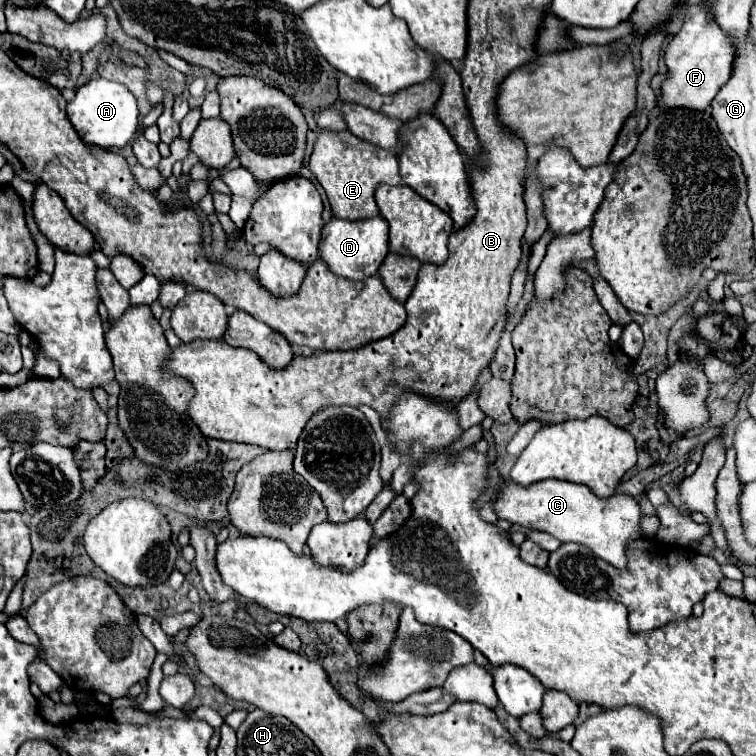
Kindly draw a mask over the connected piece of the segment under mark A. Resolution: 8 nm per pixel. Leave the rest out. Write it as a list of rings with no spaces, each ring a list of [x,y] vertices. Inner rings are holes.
[[[94,78],[90,82],[86,82],[74,96],[72,102],[68,102],[68,118],[72,122],[72,126],[76,128],[76,132],[82,136],[84,142],[88,144],[94,144],[94,146],[100,146],[100,148],[120,148],[120,146],[126,146],[132,136],[136,134],[138,130],[138,102],[136,102],[136,96],[122,84],[122,82],[114,82],[114,80],[106,80],[106,78]]]

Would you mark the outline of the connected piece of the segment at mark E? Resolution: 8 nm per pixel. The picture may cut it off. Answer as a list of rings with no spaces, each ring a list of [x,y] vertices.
[[[328,128],[318,130],[314,152],[310,156],[310,170],[326,190],[334,218],[344,220],[366,220],[370,216],[376,216],[378,214],[378,206],[374,202],[376,186],[402,184],[396,154],[366,142],[348,130],[344,132],[334,132]]]

